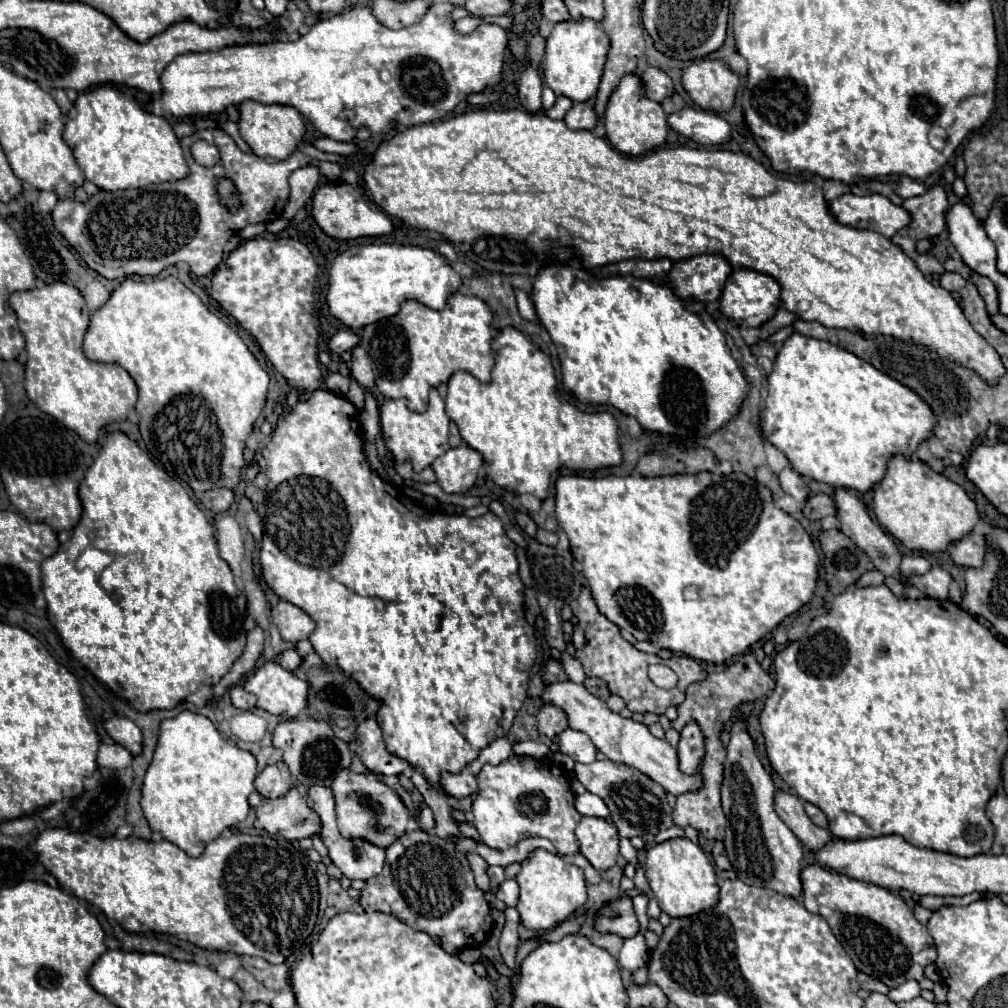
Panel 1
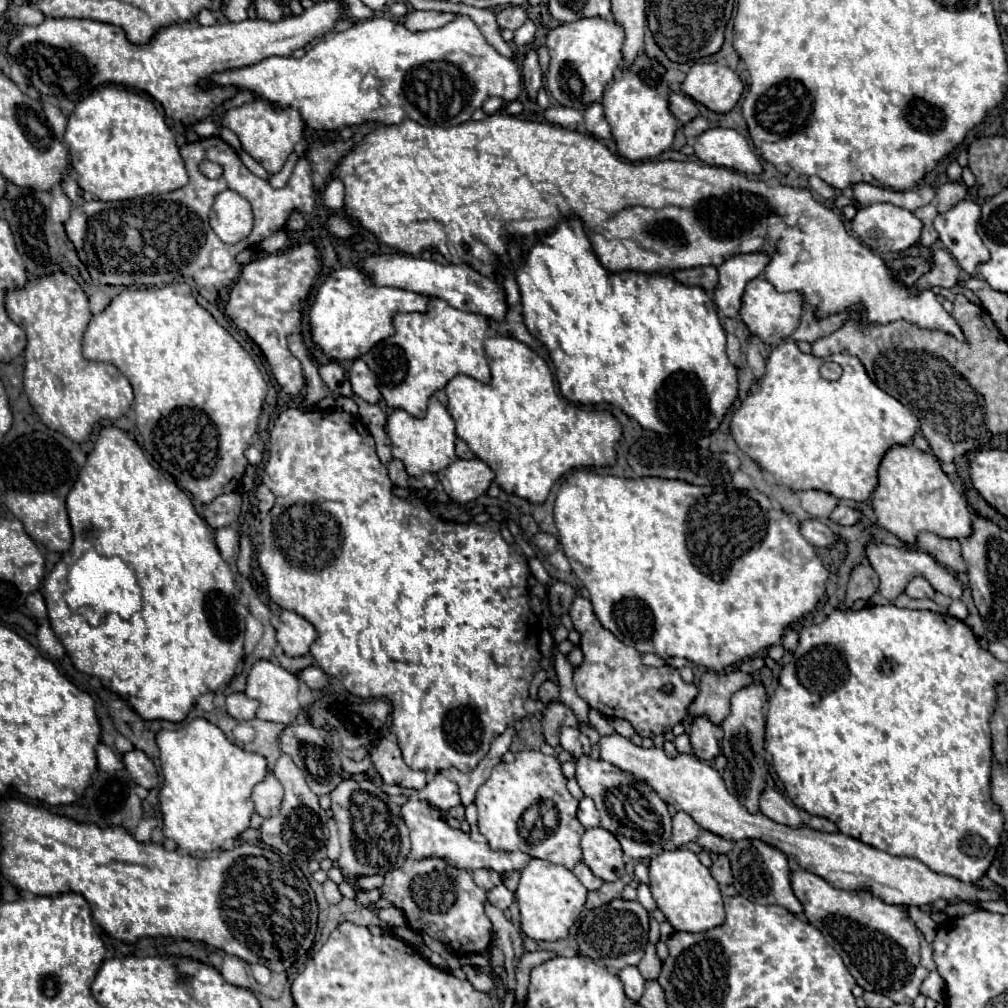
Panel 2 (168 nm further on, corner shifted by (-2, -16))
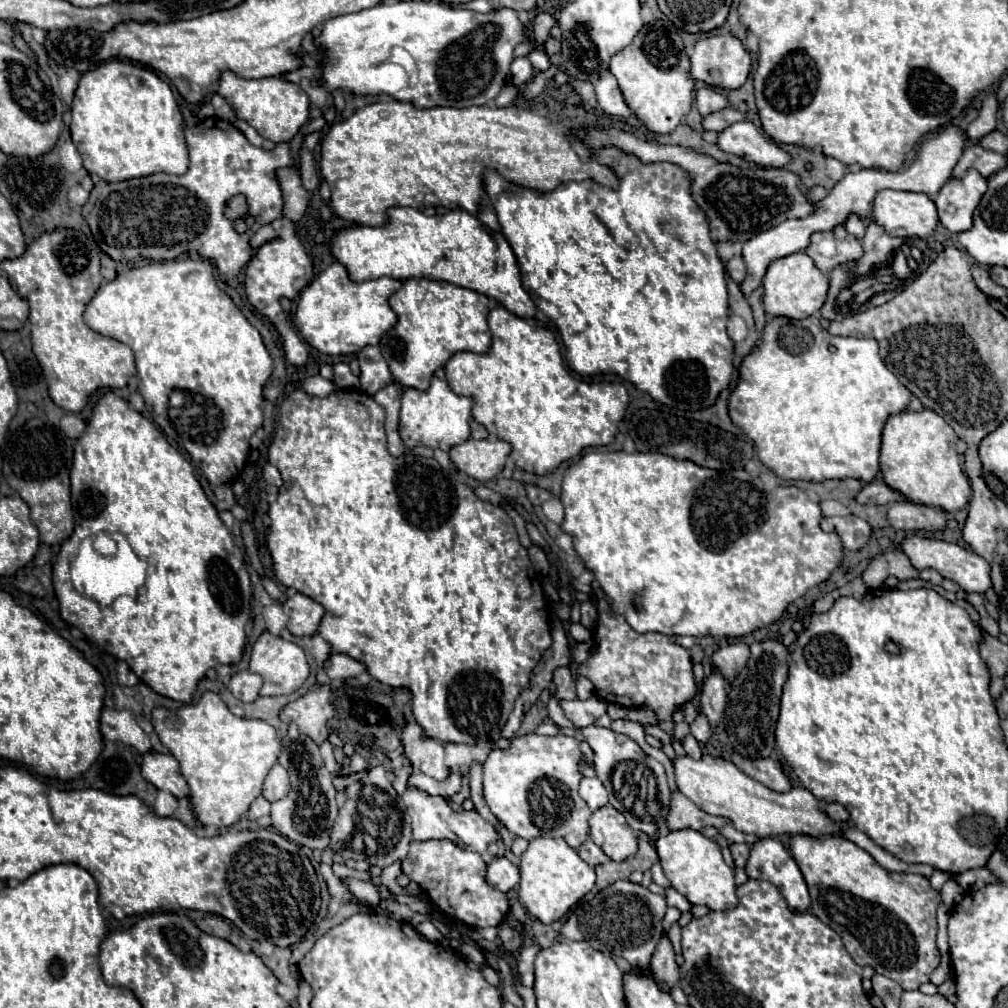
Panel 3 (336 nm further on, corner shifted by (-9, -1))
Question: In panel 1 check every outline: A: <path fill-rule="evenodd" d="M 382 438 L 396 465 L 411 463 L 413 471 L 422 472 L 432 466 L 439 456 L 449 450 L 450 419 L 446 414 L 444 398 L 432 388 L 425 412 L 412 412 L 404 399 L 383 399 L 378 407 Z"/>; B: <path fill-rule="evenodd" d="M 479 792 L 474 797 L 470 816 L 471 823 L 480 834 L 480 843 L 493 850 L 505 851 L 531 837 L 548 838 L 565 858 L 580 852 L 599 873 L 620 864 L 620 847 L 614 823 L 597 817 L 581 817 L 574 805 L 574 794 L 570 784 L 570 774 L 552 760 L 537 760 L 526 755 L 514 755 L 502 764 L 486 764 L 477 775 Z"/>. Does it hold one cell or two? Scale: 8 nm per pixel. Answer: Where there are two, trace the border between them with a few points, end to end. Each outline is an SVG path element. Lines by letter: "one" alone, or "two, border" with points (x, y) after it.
A: one
B: two, border (581, 817), (574, 829), (579, 851)

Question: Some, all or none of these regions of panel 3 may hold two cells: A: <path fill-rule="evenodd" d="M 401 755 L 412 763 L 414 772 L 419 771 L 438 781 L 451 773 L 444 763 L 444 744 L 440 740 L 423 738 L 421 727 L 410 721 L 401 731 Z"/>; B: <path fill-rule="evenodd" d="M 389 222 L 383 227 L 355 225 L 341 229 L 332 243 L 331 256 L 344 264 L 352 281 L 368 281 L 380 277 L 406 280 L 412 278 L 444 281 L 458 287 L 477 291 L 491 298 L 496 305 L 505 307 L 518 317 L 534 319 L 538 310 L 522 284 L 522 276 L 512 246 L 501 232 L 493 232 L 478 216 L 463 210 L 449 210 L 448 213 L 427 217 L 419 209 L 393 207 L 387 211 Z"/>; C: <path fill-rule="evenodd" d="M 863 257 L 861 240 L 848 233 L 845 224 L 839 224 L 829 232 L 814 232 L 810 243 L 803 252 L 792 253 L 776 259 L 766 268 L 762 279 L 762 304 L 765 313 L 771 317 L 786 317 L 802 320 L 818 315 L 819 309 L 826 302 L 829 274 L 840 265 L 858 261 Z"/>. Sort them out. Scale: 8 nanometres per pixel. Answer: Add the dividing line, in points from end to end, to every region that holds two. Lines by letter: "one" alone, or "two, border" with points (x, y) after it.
A: one
B: one
C: two, border (803, 251), (813, 264), (827, 275)

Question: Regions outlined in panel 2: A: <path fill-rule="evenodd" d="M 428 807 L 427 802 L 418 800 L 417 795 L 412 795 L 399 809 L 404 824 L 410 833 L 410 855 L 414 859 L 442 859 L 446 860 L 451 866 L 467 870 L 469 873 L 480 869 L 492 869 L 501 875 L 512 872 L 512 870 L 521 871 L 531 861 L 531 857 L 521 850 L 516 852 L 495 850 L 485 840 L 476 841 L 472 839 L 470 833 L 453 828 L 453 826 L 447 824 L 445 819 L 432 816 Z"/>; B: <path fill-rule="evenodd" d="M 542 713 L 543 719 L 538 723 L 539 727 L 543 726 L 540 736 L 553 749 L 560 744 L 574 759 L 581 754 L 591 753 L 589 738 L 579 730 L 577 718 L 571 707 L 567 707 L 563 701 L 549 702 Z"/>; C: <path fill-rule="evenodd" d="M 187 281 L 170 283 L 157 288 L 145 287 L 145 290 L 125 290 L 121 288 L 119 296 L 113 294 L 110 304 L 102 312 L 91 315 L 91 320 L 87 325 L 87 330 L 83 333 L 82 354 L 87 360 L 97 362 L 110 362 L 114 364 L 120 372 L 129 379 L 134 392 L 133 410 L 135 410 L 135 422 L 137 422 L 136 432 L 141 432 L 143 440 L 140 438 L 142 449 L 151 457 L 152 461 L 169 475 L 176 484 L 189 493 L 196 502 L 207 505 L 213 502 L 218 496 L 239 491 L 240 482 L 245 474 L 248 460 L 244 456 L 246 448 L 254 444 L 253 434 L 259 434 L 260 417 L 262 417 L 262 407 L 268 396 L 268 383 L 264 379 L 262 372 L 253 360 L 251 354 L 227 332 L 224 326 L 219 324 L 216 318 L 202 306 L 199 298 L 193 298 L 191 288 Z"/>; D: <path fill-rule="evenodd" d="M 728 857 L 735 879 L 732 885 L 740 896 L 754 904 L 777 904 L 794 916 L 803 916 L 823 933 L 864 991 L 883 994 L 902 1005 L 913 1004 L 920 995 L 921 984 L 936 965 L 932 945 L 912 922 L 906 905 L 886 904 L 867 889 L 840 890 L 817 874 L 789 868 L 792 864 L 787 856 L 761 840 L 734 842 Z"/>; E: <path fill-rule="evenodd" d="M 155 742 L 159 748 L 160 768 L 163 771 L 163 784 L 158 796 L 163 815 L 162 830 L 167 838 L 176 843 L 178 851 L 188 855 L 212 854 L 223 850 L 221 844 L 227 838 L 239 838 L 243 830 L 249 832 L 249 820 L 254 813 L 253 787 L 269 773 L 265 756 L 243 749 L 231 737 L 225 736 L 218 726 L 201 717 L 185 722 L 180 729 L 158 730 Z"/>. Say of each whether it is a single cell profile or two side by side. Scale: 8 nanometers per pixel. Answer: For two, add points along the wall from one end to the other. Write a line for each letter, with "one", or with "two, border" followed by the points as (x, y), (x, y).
A: one
B: two, border (577, 725), (565, 725), (560, 730), (560, 743)
C: one
D: two, border (793, 869), (789, 881), (794, 896), (802, 905), (803, 915)
E: one

